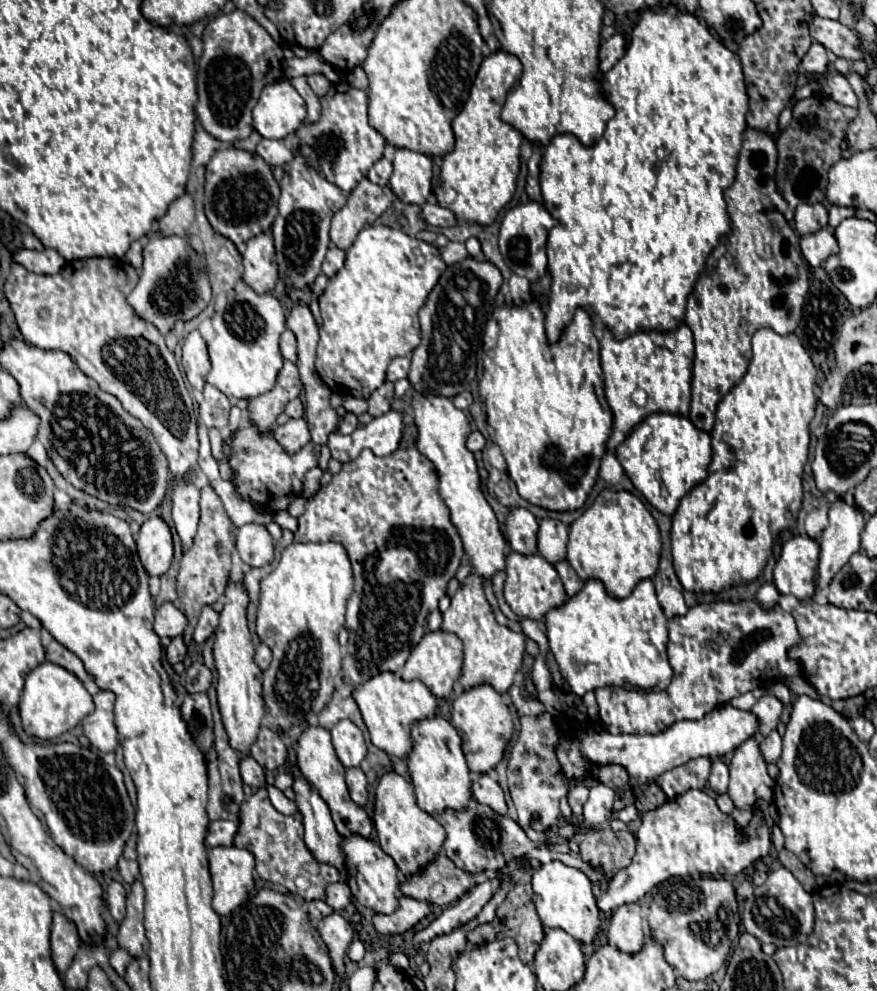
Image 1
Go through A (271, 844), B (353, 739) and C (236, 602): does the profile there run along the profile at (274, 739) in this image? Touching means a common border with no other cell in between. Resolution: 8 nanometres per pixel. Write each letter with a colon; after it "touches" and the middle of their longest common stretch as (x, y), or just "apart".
A: apart
B: apart
C: touches (256, 738)

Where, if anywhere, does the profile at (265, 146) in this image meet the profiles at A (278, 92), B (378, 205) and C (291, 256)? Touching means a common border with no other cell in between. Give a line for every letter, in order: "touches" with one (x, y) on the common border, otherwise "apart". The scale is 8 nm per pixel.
A: touches (275, 139)
B: apart
C: touches (291, 156)

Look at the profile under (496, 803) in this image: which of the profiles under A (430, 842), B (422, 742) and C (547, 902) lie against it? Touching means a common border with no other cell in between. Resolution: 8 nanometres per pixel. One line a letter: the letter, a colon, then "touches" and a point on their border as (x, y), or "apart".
A: apart
B: touches (470, 786)
C: apart

